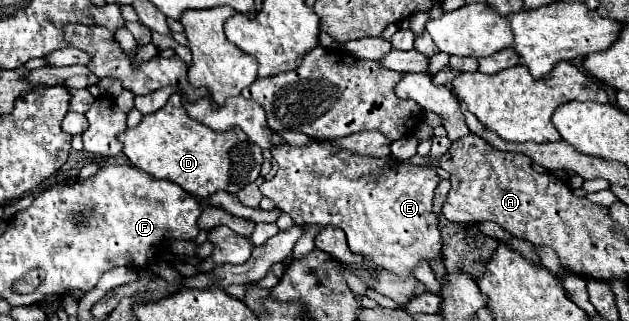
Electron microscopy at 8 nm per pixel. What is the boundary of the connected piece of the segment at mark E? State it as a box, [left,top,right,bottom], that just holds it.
[260,141,442,277]

